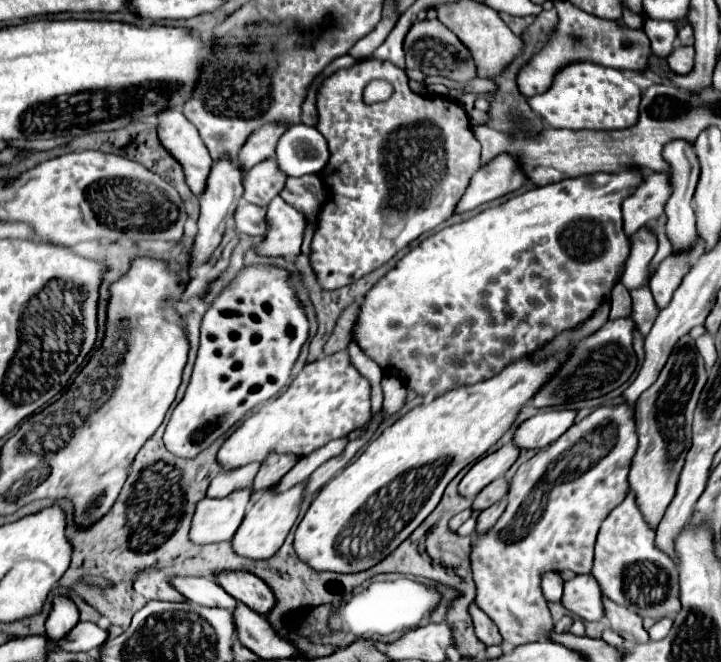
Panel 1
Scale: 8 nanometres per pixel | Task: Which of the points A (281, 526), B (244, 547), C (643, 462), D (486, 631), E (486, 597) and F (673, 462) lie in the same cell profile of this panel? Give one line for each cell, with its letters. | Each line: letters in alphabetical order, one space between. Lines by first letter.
A B
C F
D
E

